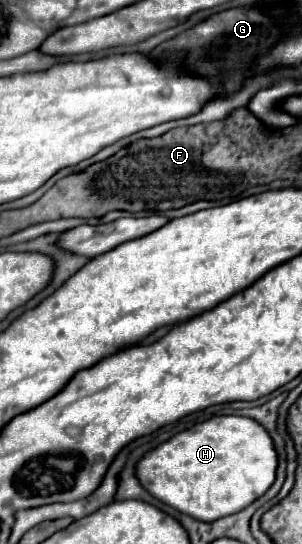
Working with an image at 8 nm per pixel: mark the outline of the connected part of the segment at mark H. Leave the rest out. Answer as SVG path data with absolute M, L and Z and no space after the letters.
M238 415L212 417L198 423L136 463L140 485L158 501L198 521L216 521L248 507L274 483L276 451L272 439L256 421Z

